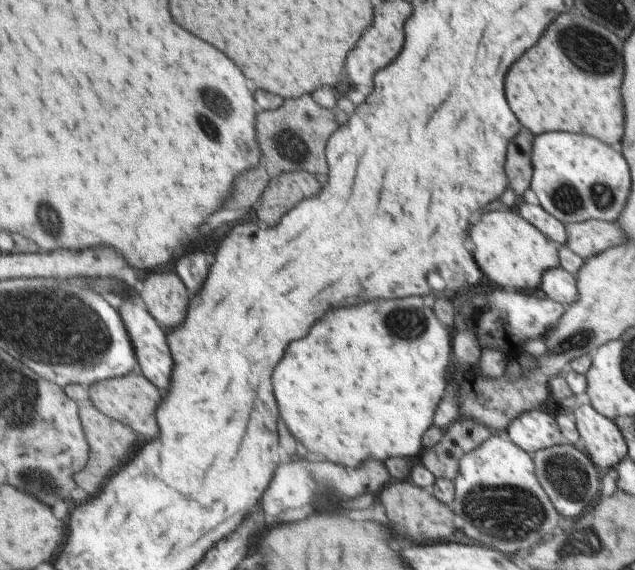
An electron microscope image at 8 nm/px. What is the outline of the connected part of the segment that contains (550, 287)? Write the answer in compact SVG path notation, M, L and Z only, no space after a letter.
M560 267L544 273L540 289L548 299L553 299L556 303L565 303L566 306L573 304L578 297L575 276Z

